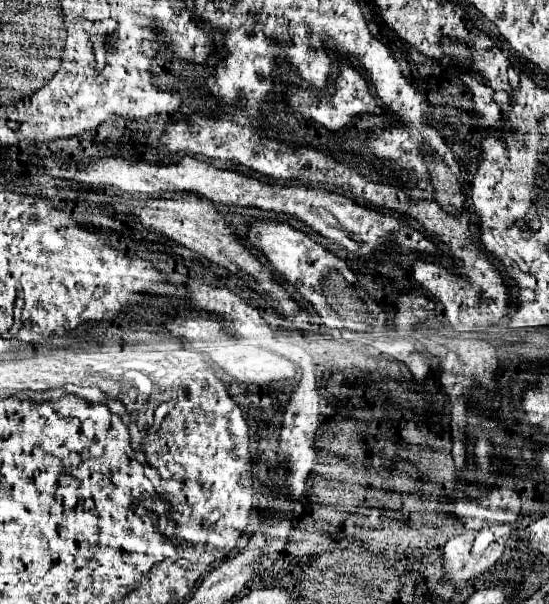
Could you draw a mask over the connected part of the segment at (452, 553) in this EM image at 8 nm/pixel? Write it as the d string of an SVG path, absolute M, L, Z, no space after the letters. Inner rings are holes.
M491 525L481 531L467 531L447 541L443 547L443 573L449 577L451 583L469 583L489 571L503 555L505 543L509 539L509 525Z

